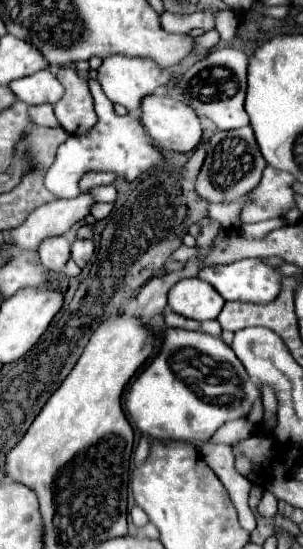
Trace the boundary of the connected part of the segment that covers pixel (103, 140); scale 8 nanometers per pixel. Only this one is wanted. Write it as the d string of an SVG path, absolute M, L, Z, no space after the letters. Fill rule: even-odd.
M88 80L98 122L94 128L90 128L86 134L70 136L56 154L56 162L48 168L44 176L44 186L56 194L58 198L74 198L76 196L76 184L86 172L114 172L116 176L124 178L126 182L134 182L142 174L160 168L166 162L166 156L152 144L150 136L146 134L144 126L138 122L138 118L126 114L118 116L112 108L112 102L102 94L102 88L98 80Z

